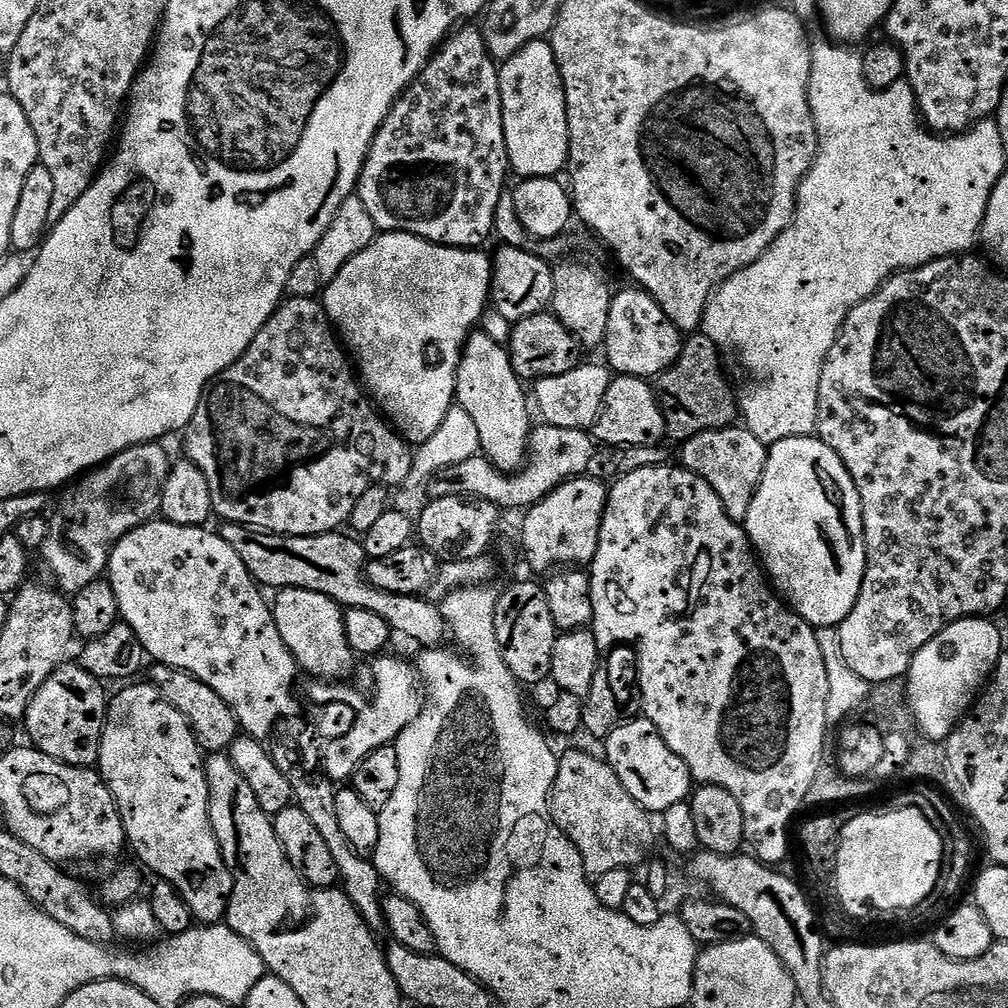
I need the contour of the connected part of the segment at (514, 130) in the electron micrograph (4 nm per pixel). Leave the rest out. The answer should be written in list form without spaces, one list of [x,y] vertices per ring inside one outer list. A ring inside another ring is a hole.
[[[547,39],[535,40],[499,65],[508,162],[517,177],[559,177],[568,162],[568,119],[562,74]]]

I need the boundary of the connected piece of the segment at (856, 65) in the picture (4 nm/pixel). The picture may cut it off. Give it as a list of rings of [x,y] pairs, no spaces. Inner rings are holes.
[[[813,39],[812,65],[810,66],[810,82],[808,83],[808,101],[816,127],[816,157],[811,170],[804,175],[800,183],[800,189],[796,191],[796,213],[792,219],[792,225],[775,240],[774,243],[763,252],[750,266],[738,270],[729,280],[720,285],[712,297],[708,299],[708,309],[704,311],[703,335],[709,336],[720,349],[721,353],[737,352],[740,355],[740,364],[752,375],[753,384],[749,386],[748,393],[741,395],[738,400],[738,408],[742,413],[743,427],[754,434],[766,445],[774,445],[786,438],[802,438],[813,435],[818,422],[818,382],[822,378],[822,366],[830,354],[830,346],[838,338],[842,326],[848,317],[848,311],[858,306],[866,298],[873,296],[879,288],[898,272],[910,268],[920,268],[924,264],[934,262],[938,258],[947,256],[959,256],[973,251],[980,239],[980,227],[986,214],[986,206],[994,186],[1005,176],[1004,160],[1006,154],[1002,150],[1002,134],[998,134],[998,126],[995,119],[980,120],[973,128],[966,132],[955,134],[937,134],[929,130],[916,107],[916,95],[908,85],[907,79],[894,82],[881,92],[869,88],[866,78],[862,74],[863,55],[848,46],[837,46],[831,39]],[[773,388],[776,393],[772,396],[772,404],[780,411],[780,416],[768,416],[768,400],[764,395]]]

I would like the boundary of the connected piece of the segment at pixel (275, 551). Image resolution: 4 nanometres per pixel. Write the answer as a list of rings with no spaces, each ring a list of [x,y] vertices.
[[[227,522],[221,523],[218,531],[221,538],[238,553],[238,558],[246,562],[246,570],[250,570],[257,584],[265,589],[314,590],[318,594],[326,594],[345,610],[361,608],[370,610],[370,614],[378,614],[378,618],[386,618],[393,633],[400,635],[401,632],[406,639],[421,644],[421,649],[438,648],[445,643],[446,625],[440,604],[431,604],[424,600],[428,598],[423,595],[403,596],[375,588],[365,575],[364,545],[355,535],[343,536],[345,533],[337,530],[321,536],[275,536],[273,532],[243,528],[241,524]]]

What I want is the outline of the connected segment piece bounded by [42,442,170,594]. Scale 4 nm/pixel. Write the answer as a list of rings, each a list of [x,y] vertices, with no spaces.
[[[153,442],[122,450],[105,464],[91,469],[71,489],[73,492],[61,502],[60,509],[51,513],[50,534],[46,534],[42,557],[59,591],[75,594],[82,586],[101,579],[107,573],[113,544],[130,534],[130,530],[160,516],[162,490],[170,467],[164,446]]]

